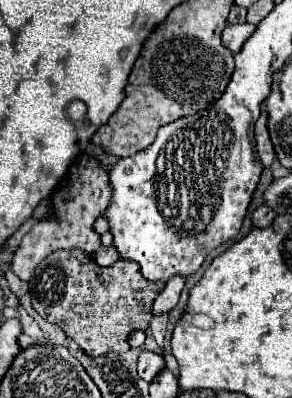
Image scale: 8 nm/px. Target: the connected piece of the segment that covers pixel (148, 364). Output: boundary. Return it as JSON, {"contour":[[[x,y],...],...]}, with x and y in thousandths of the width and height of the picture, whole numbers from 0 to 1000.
{"contour":[[[497,879],[476,889],[476,910],[469,910],[469,940],[476,940],[476,950],[517,960],[545,940],[551,925],[565,925],[558,894],[545,894],[531,884],[497,884]]]}

